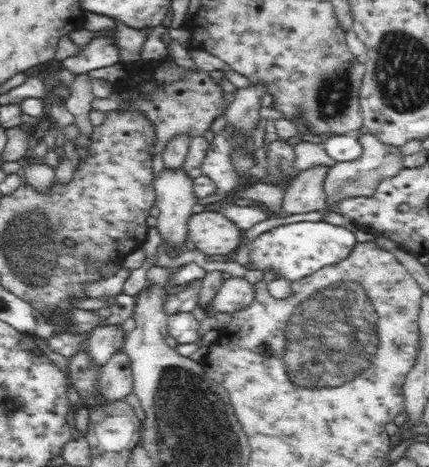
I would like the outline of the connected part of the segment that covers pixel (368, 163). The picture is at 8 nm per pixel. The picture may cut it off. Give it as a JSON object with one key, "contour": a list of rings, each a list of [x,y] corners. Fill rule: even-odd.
{"contour":[[[365,133],[357,135],[359,144],[362,146],[362,153],[352,161],[343,161],[329,167],[327,178],[323,182],[324,199],[329,212],[336,209],[336,203],[351,196],[369,196],[373,194],[379,182],[385,178],[396,176],[403,168],[403,156],[397,147],[381,142],[375,135]]]}

